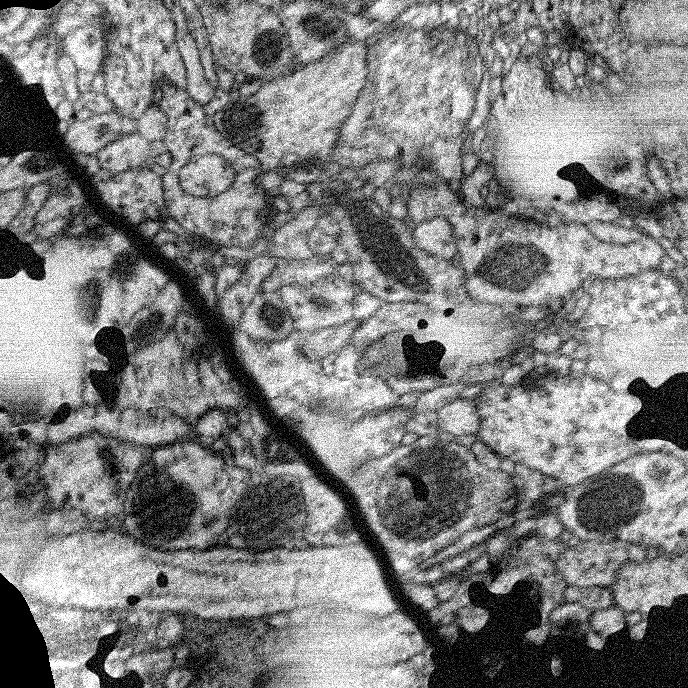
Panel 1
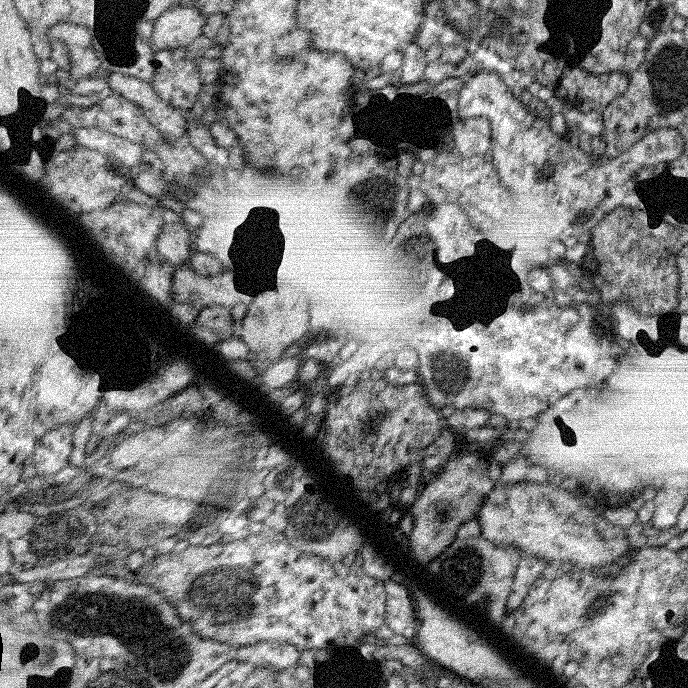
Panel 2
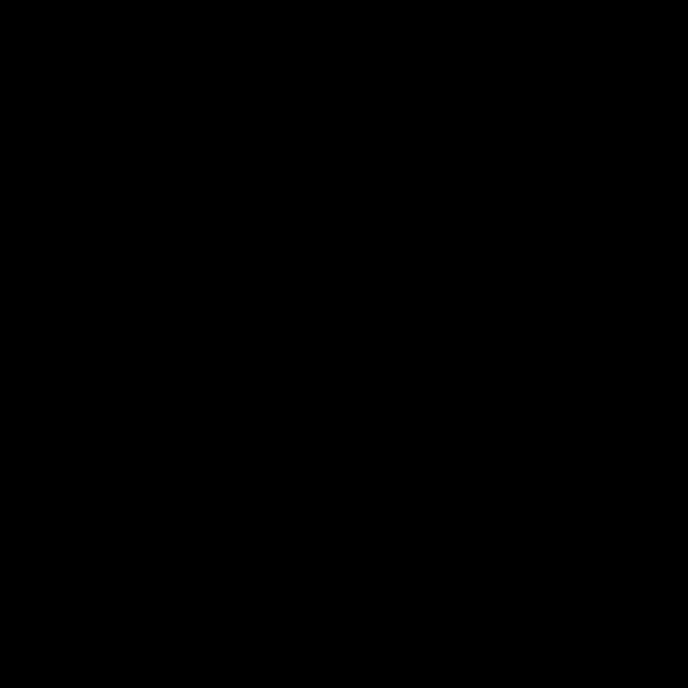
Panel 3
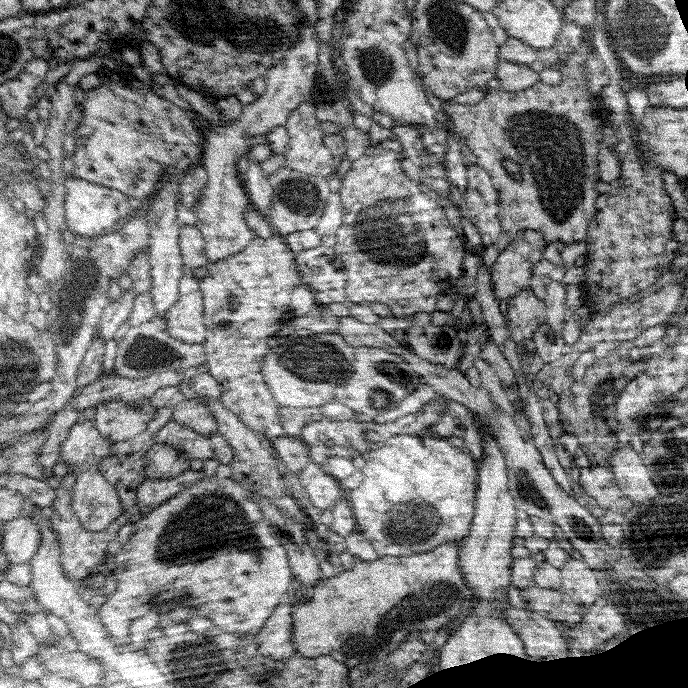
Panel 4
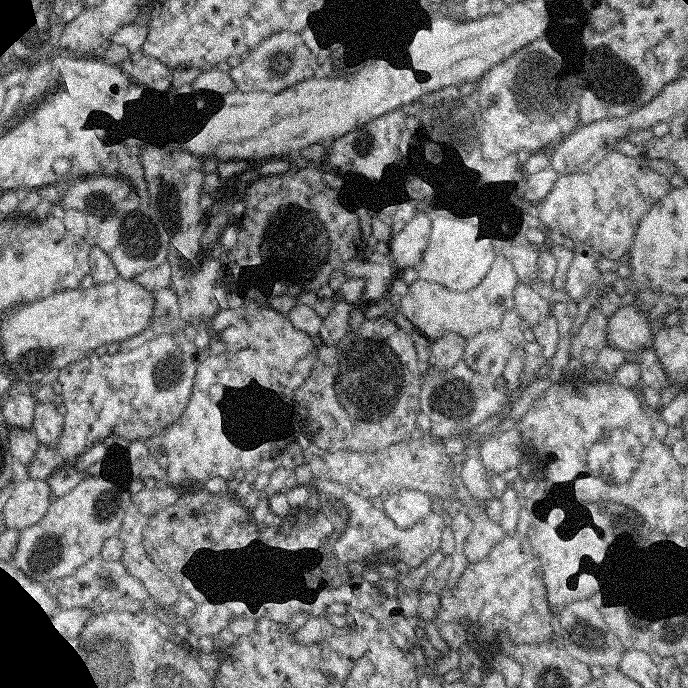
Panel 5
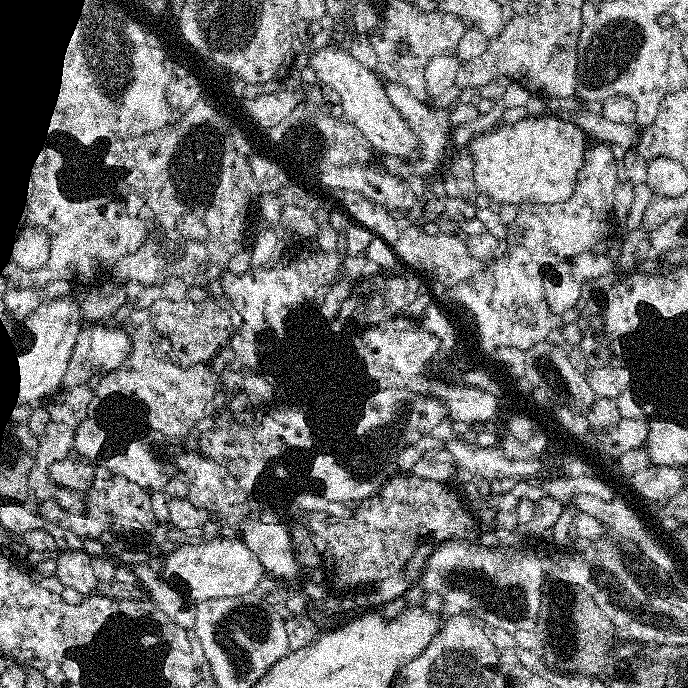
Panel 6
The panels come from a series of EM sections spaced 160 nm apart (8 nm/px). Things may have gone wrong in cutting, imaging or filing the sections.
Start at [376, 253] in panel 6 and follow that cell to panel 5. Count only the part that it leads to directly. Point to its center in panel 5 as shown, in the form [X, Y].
[405, 508]

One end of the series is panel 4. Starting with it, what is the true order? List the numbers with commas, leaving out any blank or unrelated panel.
4, 1, 5, 2, 6

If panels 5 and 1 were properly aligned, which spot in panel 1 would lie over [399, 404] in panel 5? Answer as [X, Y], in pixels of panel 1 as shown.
[373, 331]

